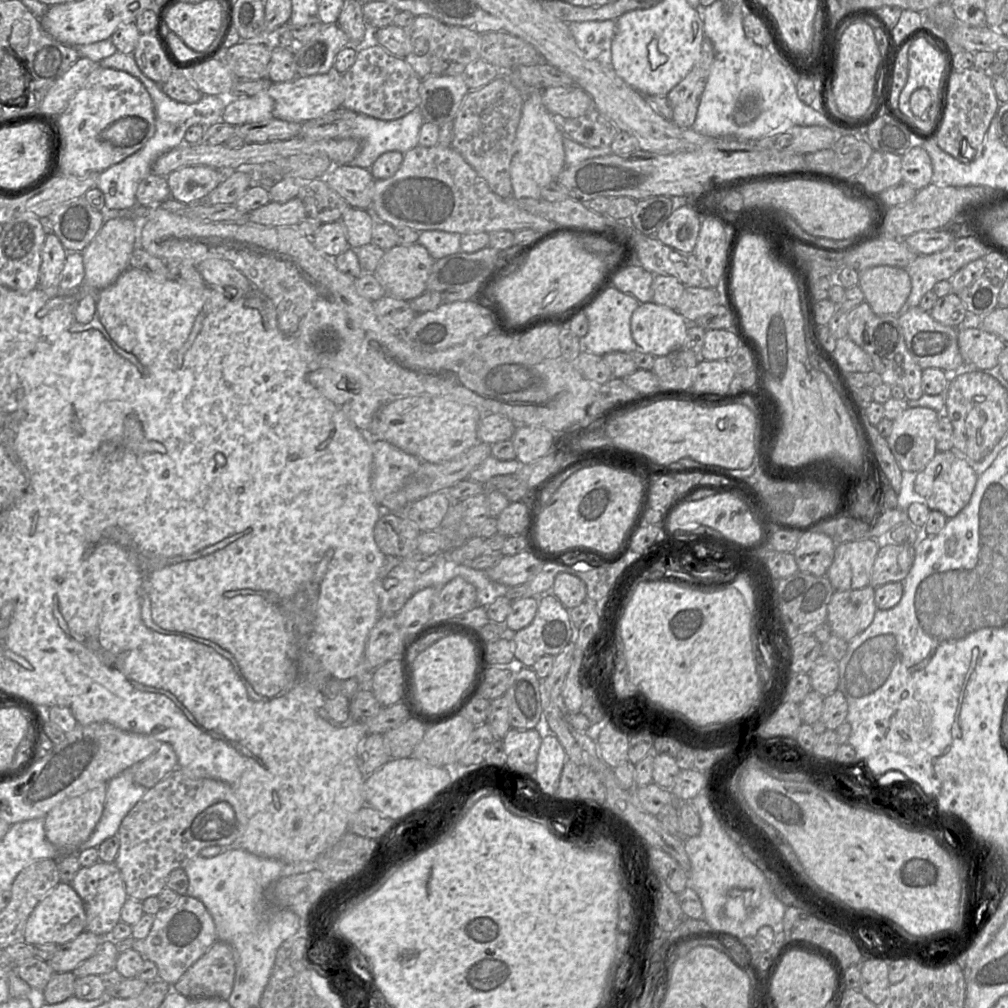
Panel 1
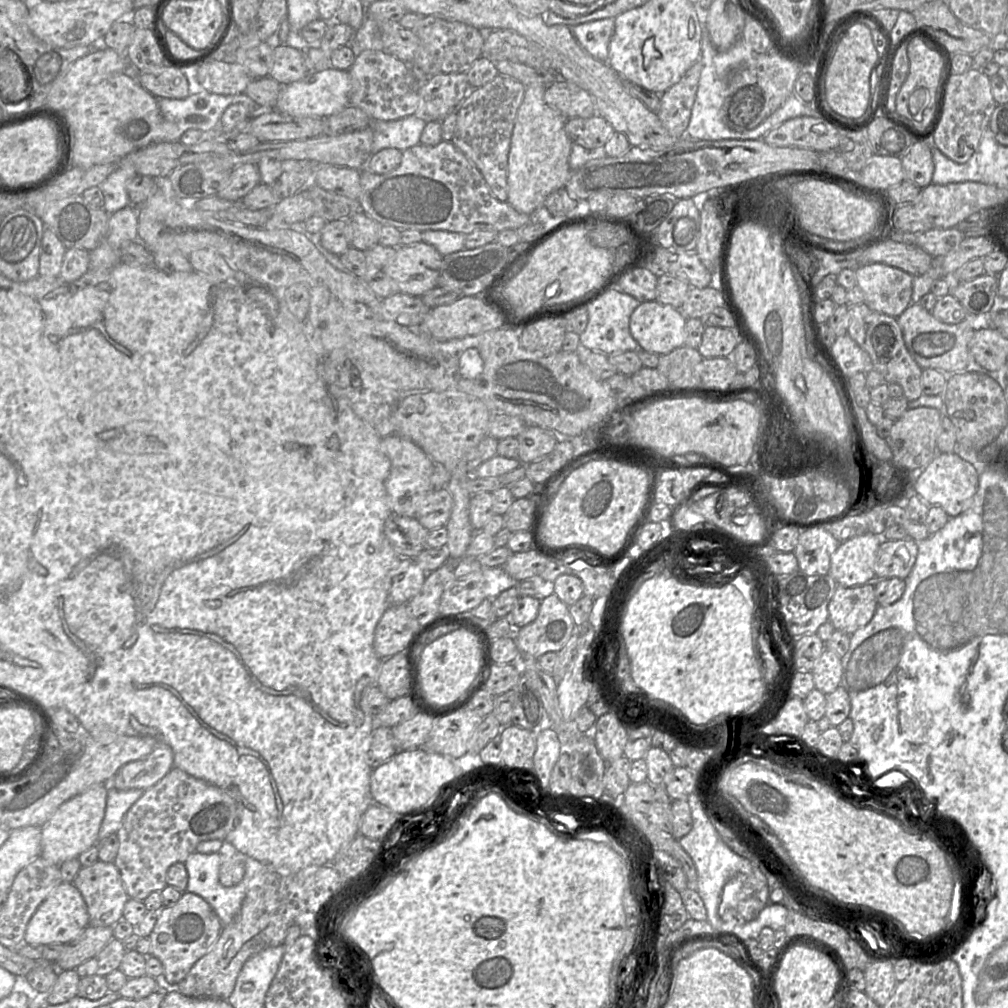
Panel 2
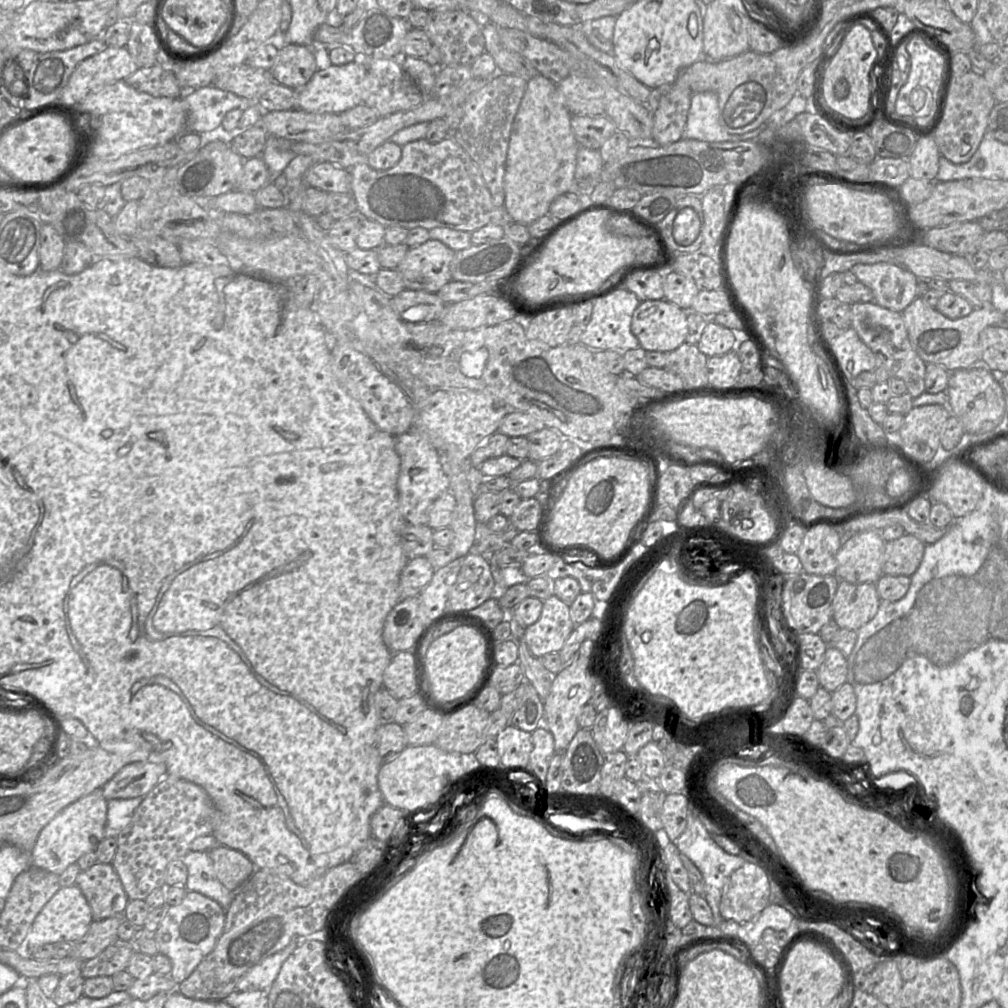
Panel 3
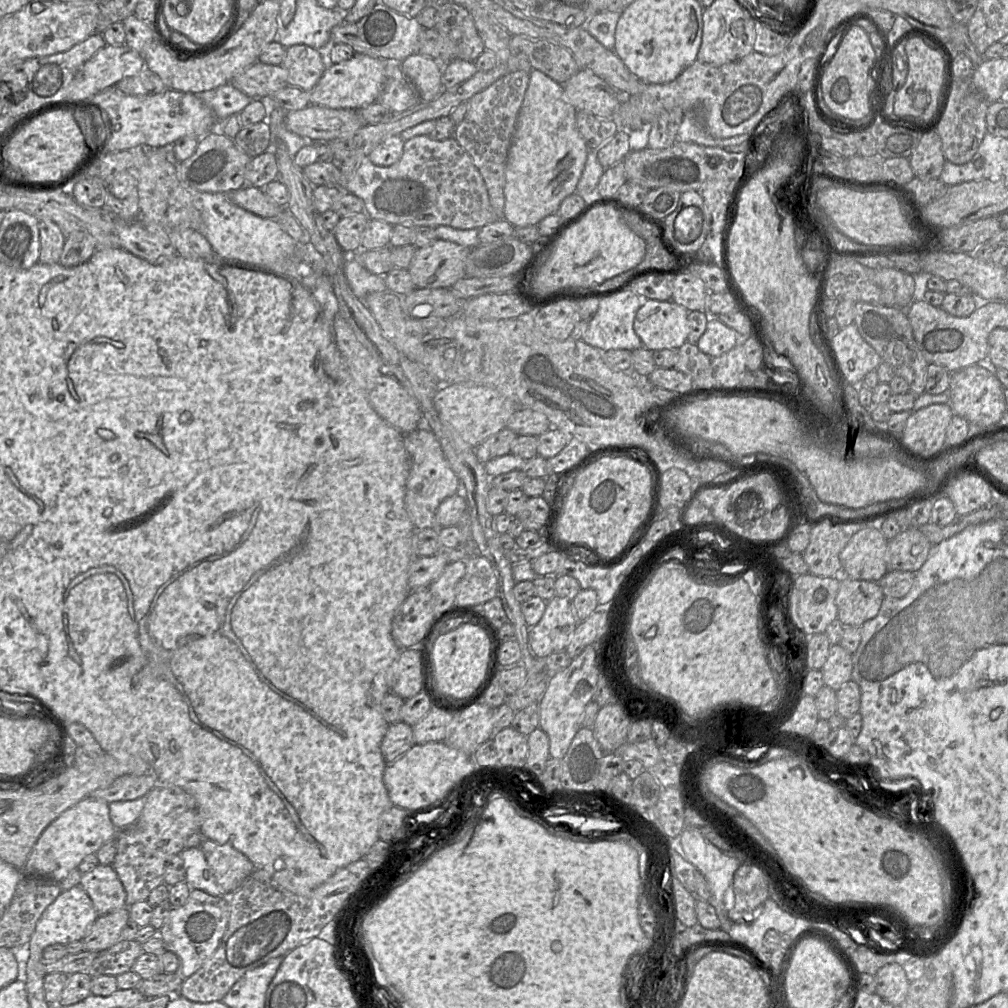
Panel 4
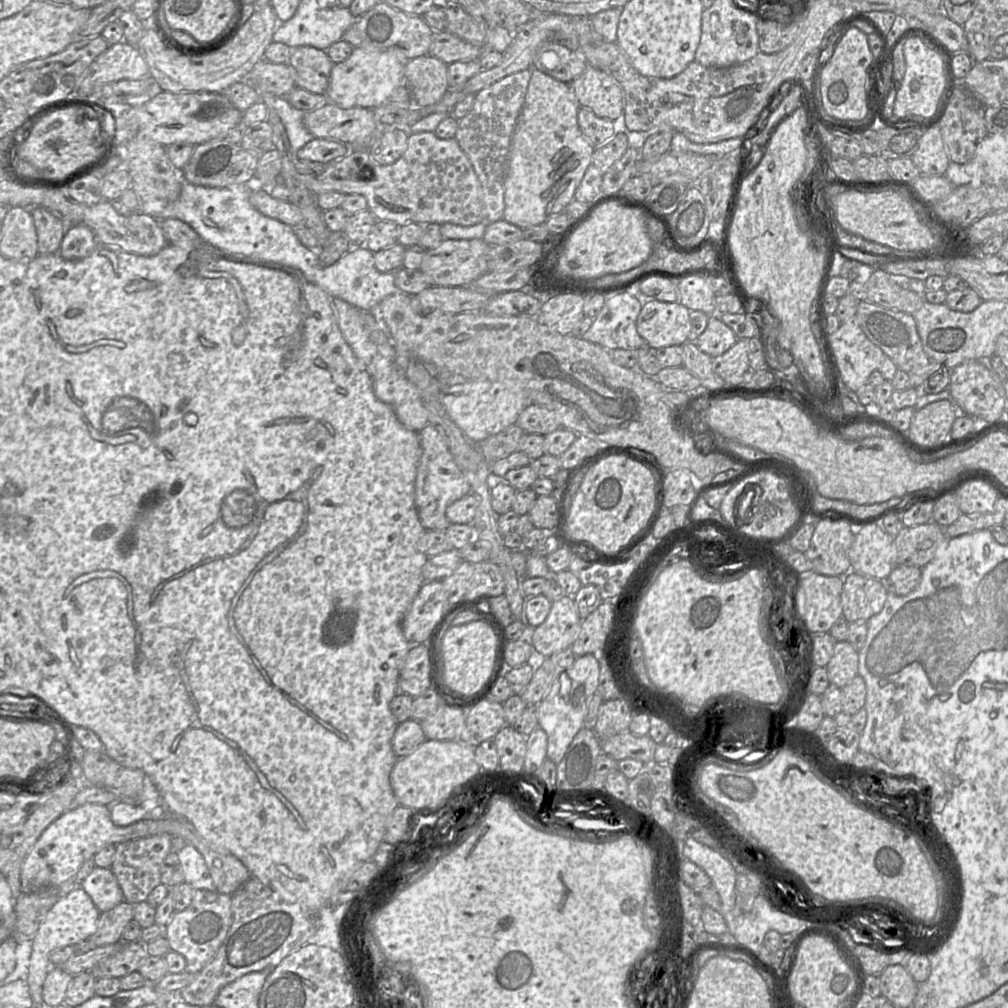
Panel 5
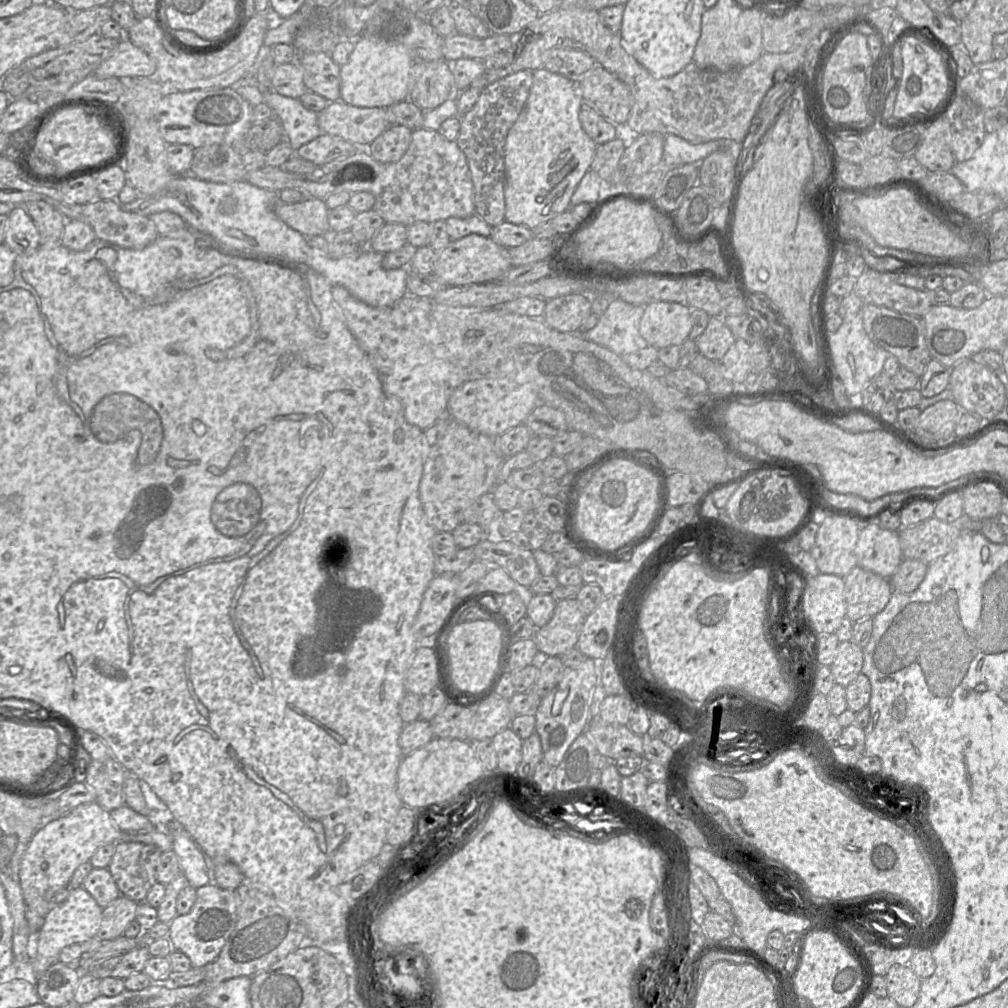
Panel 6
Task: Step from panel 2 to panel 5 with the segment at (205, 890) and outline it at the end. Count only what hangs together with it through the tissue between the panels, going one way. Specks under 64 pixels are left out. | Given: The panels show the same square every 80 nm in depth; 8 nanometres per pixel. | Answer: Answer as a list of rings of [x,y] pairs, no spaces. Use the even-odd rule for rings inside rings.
[[[185,845],[178,858],[183,868],[184,883],[193,890],[217,891],[203,856],[193,845]]]

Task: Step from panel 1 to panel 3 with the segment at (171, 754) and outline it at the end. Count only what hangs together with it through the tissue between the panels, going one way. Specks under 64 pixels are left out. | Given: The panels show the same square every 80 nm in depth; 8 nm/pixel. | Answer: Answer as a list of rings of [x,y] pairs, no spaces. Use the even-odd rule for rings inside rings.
[[[135,762],[125,765],[102,788],[106,800],[144,797],[165,776],[167,766],[161,762]]]

